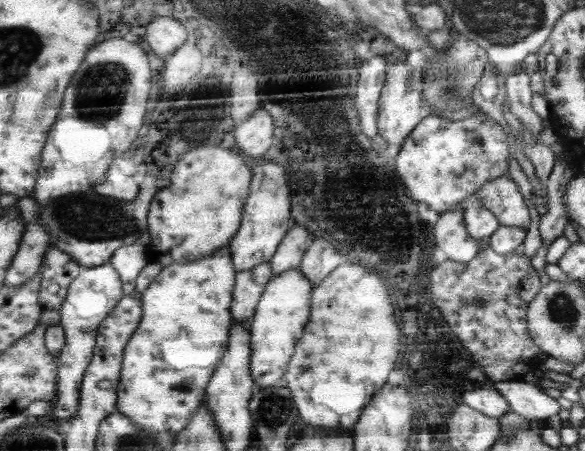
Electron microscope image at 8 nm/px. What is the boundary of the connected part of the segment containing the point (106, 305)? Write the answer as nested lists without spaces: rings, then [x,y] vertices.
[[[110,262],[96,267],[86,267],[73,282],[67,300],[62,308],[63,328],[67,332],[67,346],[59,356],[59,386],[58,396],[55,399],[56,410],[54,415],[60,422],[72,421],[80,410],[82,403],[82,388],[85,375],[97,353],[96,336],[99,324],[109,314],[119,300],[124,297],[121,277]]]

